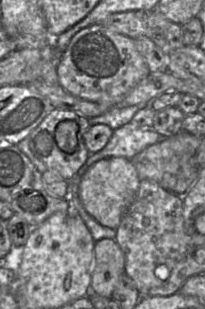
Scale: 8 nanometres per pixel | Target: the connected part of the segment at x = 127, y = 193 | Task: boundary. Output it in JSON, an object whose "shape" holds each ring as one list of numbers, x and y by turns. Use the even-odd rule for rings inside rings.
{"shape":[[124,157,104,158,91,165,82,175,79,197,87,211,99,224,116,229,134,200,139,189,140,178,133,163]]}

